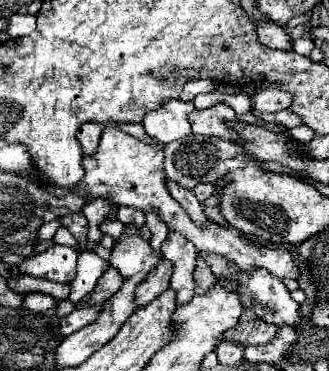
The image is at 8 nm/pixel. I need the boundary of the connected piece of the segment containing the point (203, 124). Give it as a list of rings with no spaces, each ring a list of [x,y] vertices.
[[[219,102],[205,110],[193,110],[189,122],[191,122],[193,134],[215,136],[221,140],[237,140],[235,132],[227,128],[227,122],[233,122],[233,120],[237,120],[235,112],[227,104]]]

